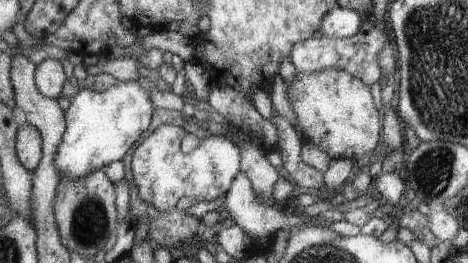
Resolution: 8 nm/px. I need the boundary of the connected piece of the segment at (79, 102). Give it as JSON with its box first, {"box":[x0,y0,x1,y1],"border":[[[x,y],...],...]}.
{"box":[53,81,154,179],"border":[[[118,81],[103,92],[80,89],[70,98],[69,107],[63,111],[65,129],[58,143],[53,164],[57,168],[60,178],[77,179],[80,176],[93,173],[96,169],[104,169],[110,162],[121,158],[132,150],[141,139],[140,134],[148,128],[154,110],[149,99],[149,92],[136,81]]]}

